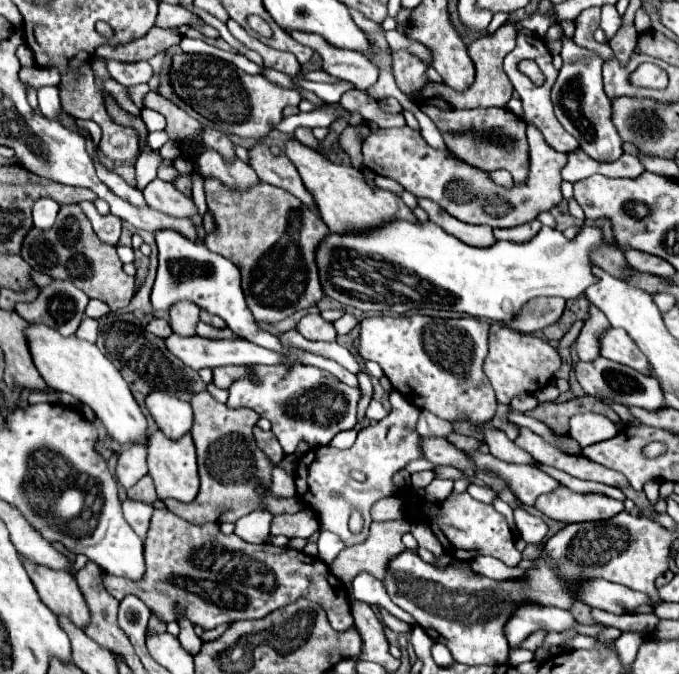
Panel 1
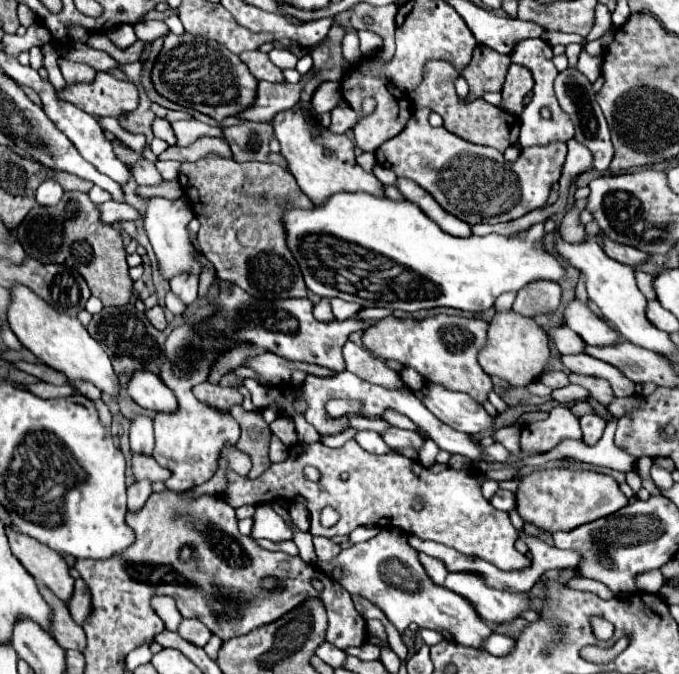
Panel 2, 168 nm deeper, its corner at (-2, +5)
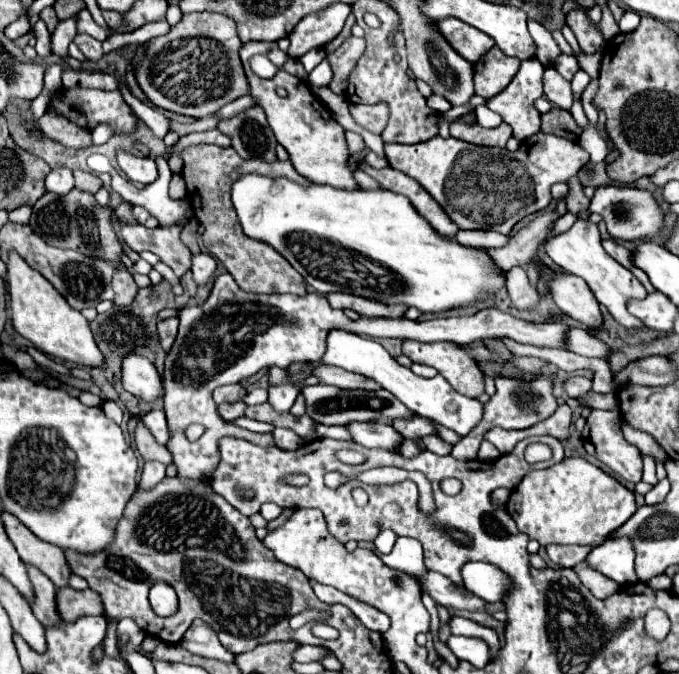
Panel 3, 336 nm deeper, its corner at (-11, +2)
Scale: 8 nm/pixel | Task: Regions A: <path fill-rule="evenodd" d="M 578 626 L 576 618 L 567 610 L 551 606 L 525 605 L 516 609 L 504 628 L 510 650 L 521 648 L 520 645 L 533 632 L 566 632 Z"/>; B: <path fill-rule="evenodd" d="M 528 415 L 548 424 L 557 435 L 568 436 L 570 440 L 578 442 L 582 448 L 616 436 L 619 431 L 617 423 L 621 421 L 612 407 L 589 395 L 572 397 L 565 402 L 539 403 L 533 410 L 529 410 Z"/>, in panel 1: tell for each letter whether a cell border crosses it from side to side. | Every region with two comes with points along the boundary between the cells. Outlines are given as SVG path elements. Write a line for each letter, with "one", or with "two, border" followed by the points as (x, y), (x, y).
A: one
B: two, border (616, 423), (597, 412), (575, 413), (568, 421), (568, 435)

